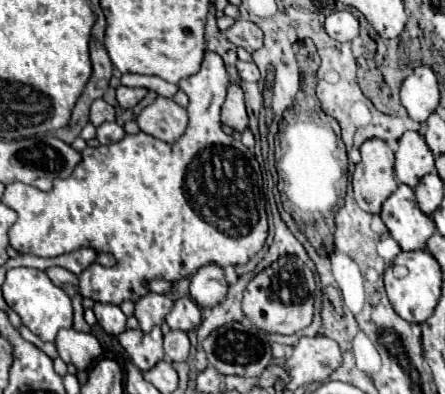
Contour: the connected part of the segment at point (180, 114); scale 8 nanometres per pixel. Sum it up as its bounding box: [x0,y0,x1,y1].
[137,96,187,142]

